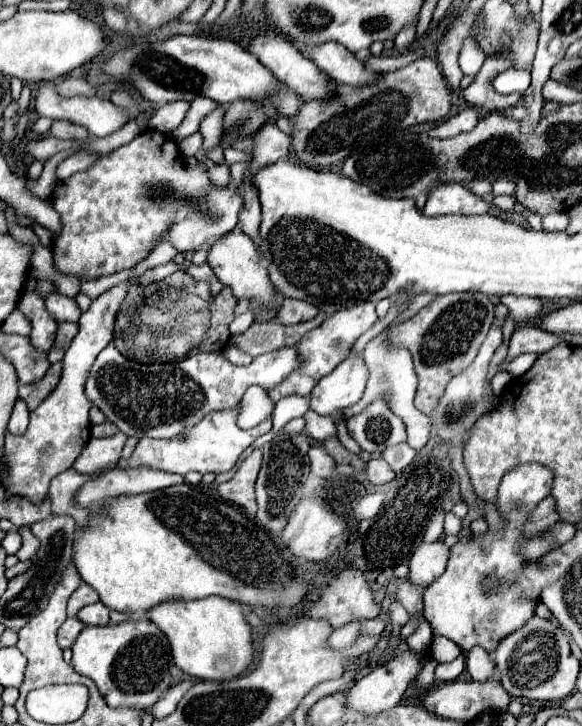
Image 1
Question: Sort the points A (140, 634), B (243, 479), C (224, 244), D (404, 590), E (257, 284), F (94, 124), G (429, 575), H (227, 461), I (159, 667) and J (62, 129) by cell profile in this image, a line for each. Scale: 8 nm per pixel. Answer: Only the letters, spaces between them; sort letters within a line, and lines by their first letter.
A I
B
C E
D
F
G
H
J

